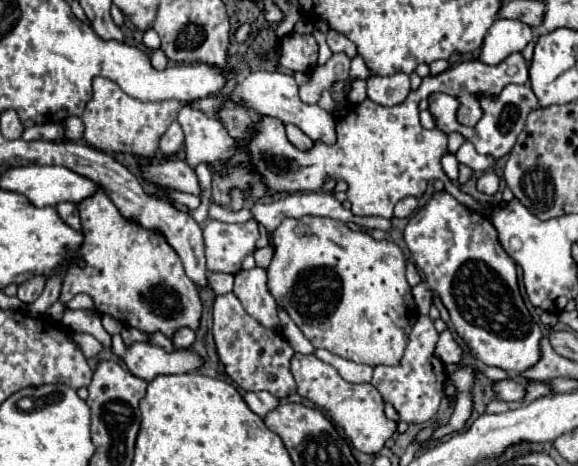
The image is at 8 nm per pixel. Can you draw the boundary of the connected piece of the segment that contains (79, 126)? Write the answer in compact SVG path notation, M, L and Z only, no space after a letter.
M69 117L65 119L65 139L69 141L79 141L83 137L83 121L79 117Z

